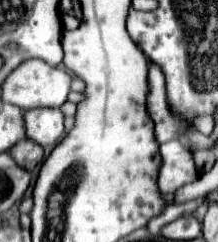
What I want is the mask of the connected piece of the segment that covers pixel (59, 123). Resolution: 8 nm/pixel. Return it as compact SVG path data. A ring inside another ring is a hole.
M29 109L23 113L27 139L39 143L41 147L53 147L65 137L63 113L59 109Z

